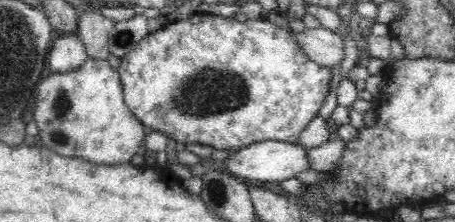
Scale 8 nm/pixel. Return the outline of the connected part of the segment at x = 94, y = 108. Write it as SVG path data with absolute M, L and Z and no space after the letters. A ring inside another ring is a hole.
M88 57L85 65L76 72L52 74L47 71L44 75L50 79L40 81L42 85L38 87L38 101L33 113L39 130L37 139L42 139L48 149L58 155L79 157L94 165L132 161L148 131L126 107L118 69L110 67L106 60ZM54 143L62 143L62 147L52 147Z

